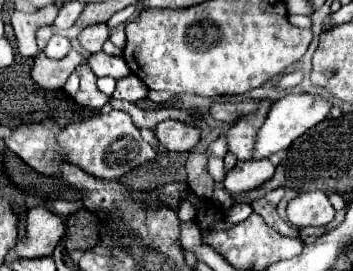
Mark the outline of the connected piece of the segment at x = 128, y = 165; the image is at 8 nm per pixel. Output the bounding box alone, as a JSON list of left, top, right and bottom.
[58,110,156,180]

